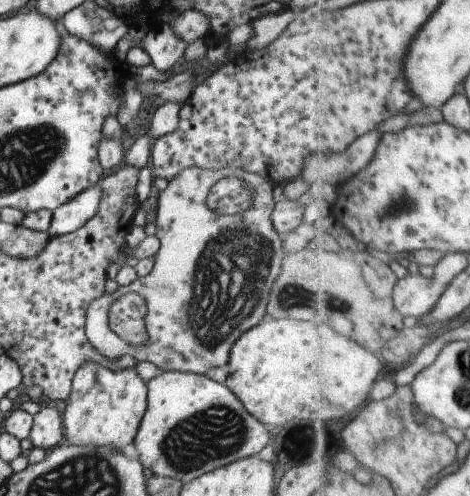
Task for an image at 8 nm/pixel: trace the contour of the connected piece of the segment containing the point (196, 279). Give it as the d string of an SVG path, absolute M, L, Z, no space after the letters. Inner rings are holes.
M187 167L168 182L166 189L159 191L157 199L154 236L159 239L159 251L154 255L151 273L138 277L131 285L119 286L113 293L105 291L91 301L86 311L85 335L109 362L126 355L135 359L136 364L139 361L153 363L159 371L205 375L211 367L229 363L235 341L265 315L267 291L271 291L271 281L277 277L283 259L283 237L272 224L276 204L274 185L259 173L237 167L217 171ZM225 177L239 177L253 189L251 209L241 215L224 216L209 209L208 193ZM128 293L139 293L147 303L149 343L141 347L125 343L109 325L109 306Z

